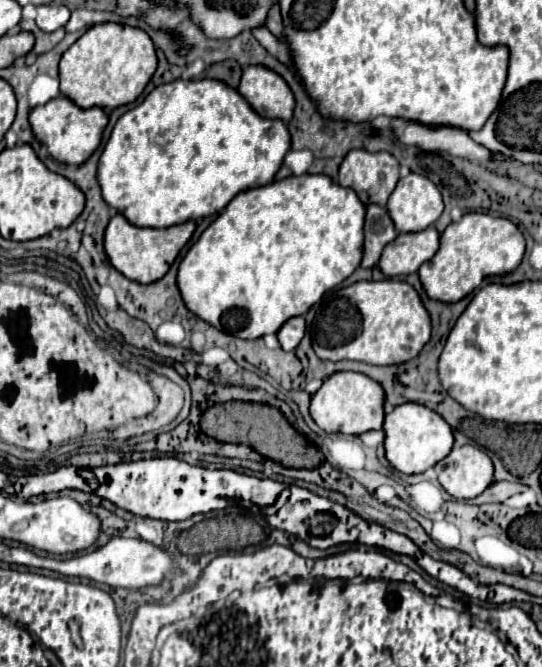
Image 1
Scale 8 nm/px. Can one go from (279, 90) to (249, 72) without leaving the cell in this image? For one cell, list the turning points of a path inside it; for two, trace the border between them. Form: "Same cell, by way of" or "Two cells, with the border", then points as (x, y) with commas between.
Same cell, by way of (264, 94), (260, 77)

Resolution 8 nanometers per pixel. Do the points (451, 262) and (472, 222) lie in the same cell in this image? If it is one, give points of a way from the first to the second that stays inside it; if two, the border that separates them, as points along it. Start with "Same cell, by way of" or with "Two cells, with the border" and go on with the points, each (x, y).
Same cell, by way of (452, 251)

